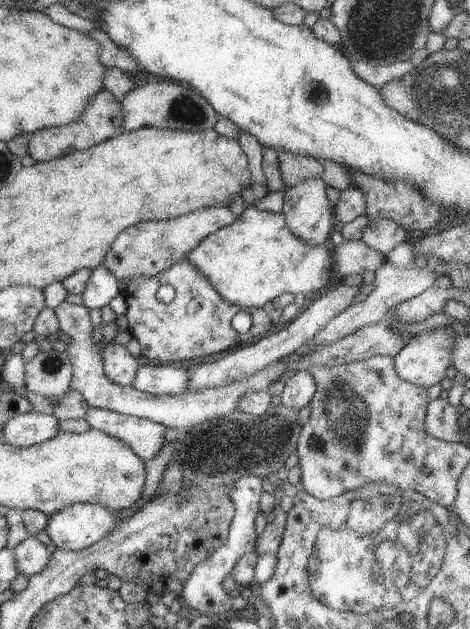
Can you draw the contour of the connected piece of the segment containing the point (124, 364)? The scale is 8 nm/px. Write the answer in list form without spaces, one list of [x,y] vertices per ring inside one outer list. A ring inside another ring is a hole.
[[[115,342],[104,345],[102,349],[102,367],[105,376],[121,386],[131,386],[139,364],[137,357],[133,356],[125,346]]]

